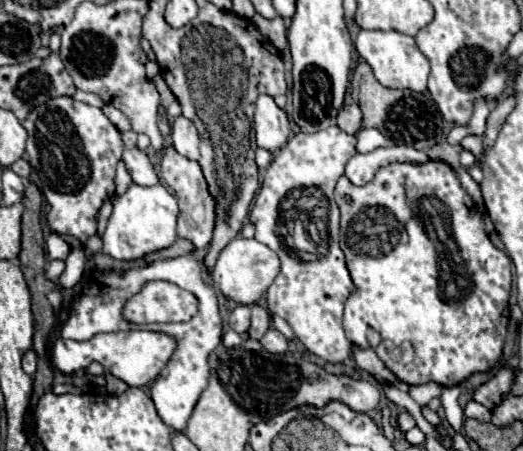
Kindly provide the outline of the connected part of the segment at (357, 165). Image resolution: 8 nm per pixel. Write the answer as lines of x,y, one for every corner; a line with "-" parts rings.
381,147
375,149
371,153
357,153
355,157
349,159
347,167
345,167
345,177
353,183
353,185
365,185
373,179
373,175
377,173
379,167
385,167
393,161
405,161
405,163
425,163
429,161
429,157
423,151
417,151
413,147

